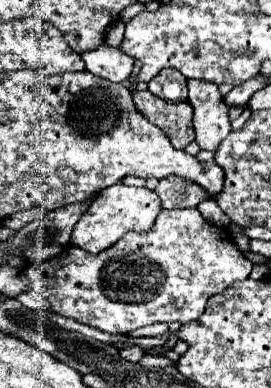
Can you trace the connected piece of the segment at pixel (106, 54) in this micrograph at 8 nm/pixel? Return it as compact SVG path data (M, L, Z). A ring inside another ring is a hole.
M102 44L92 52L84 52L82 60L86 62L86 70L94 76L106 78L110 82L124 82L132 74L134 60L124 54L120 48L112 48Z

